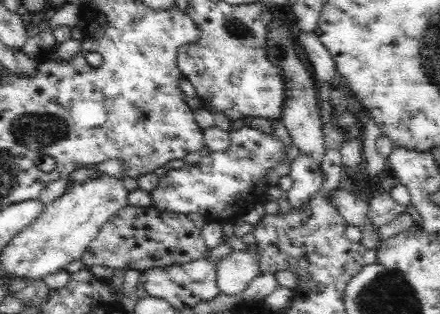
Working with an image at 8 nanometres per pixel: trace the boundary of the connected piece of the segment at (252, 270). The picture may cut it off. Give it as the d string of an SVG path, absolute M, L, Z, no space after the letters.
M234 250L218 263L218 293L232 297L248 291L254 279L261 275L258 266L257 257L242 250Z

